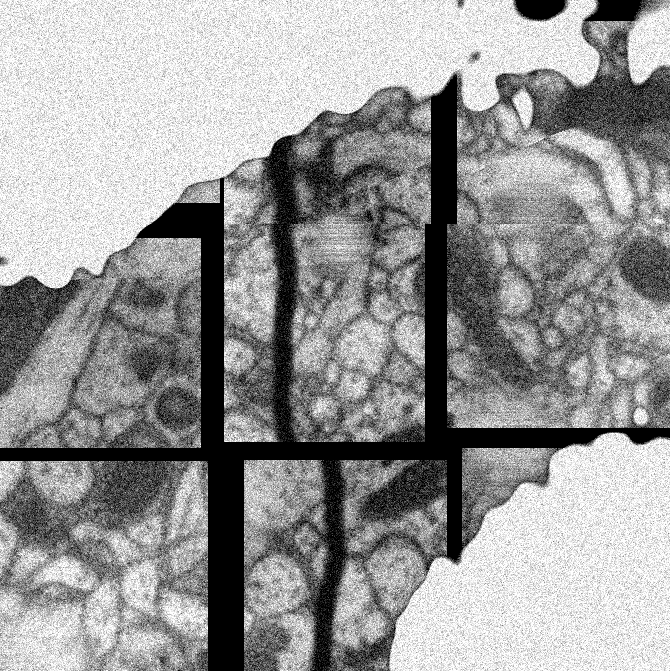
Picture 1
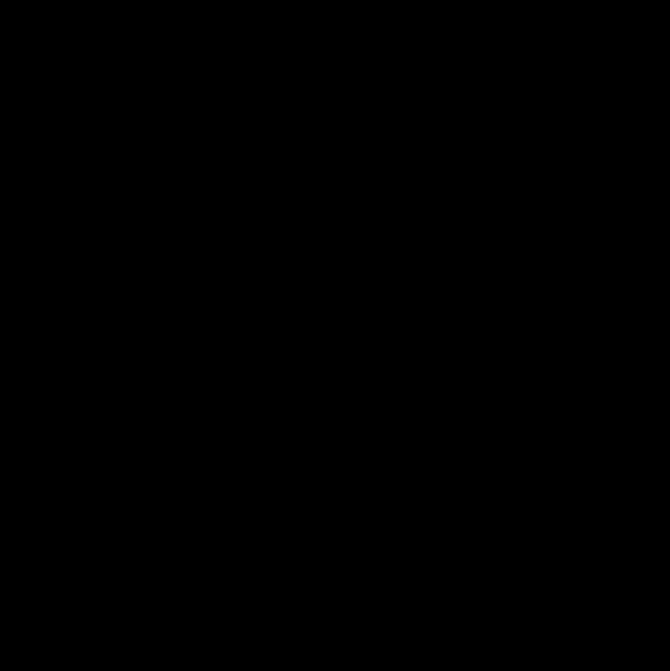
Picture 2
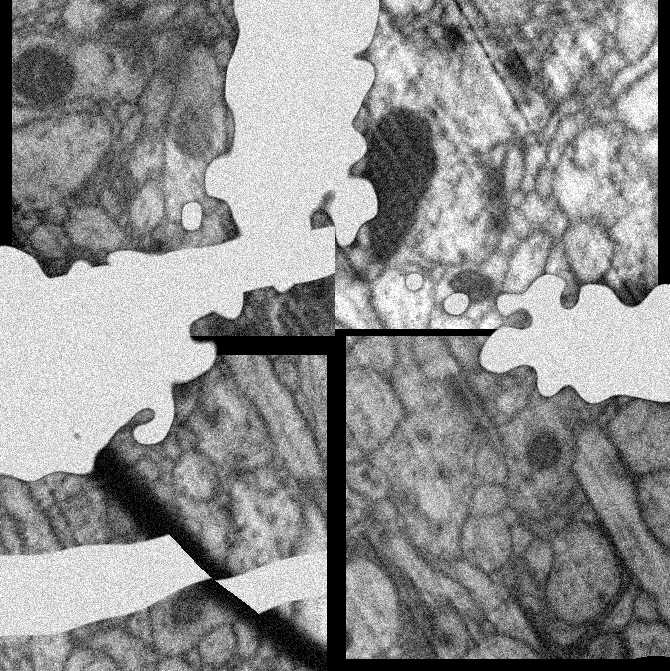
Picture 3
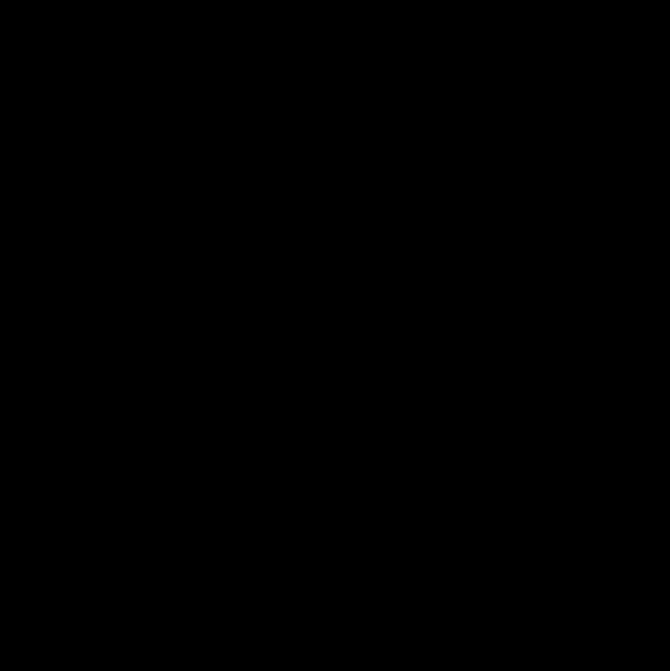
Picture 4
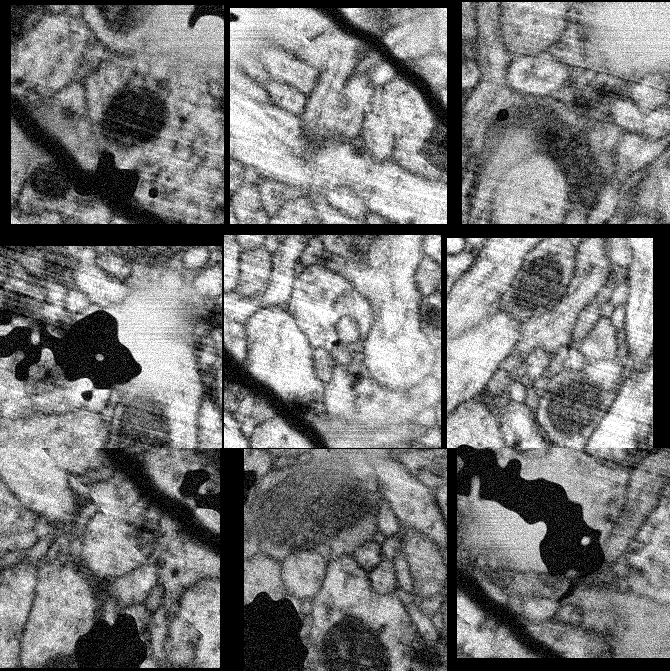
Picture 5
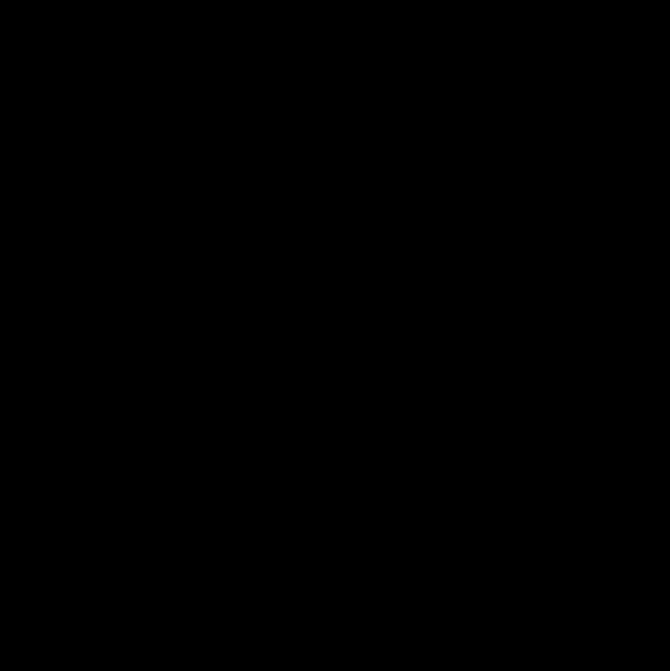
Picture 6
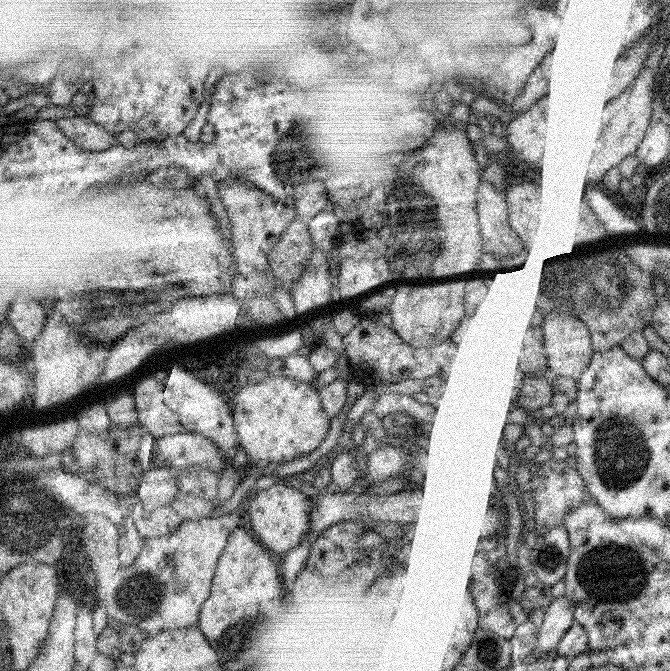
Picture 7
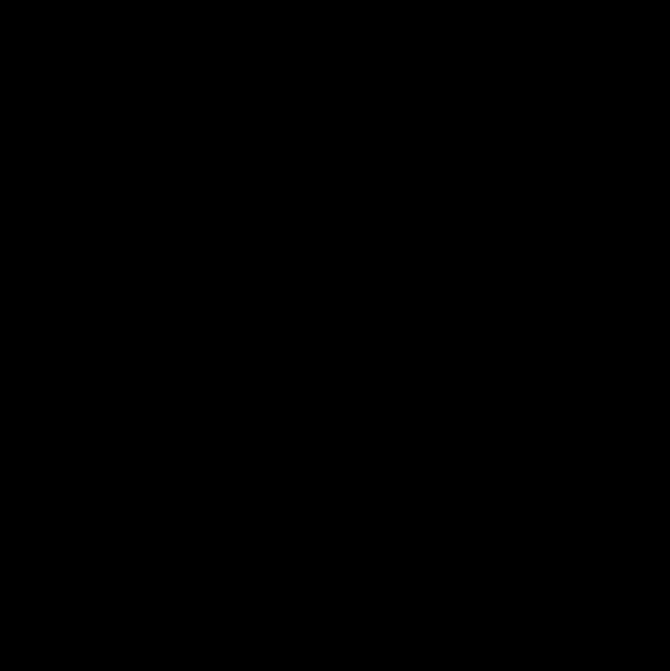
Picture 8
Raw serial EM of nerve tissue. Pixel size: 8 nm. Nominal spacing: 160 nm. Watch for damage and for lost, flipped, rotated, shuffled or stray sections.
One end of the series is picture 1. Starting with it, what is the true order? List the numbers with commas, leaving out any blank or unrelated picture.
1, 7, 5, 3

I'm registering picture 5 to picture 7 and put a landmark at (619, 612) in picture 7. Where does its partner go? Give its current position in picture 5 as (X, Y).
(139, 159)

